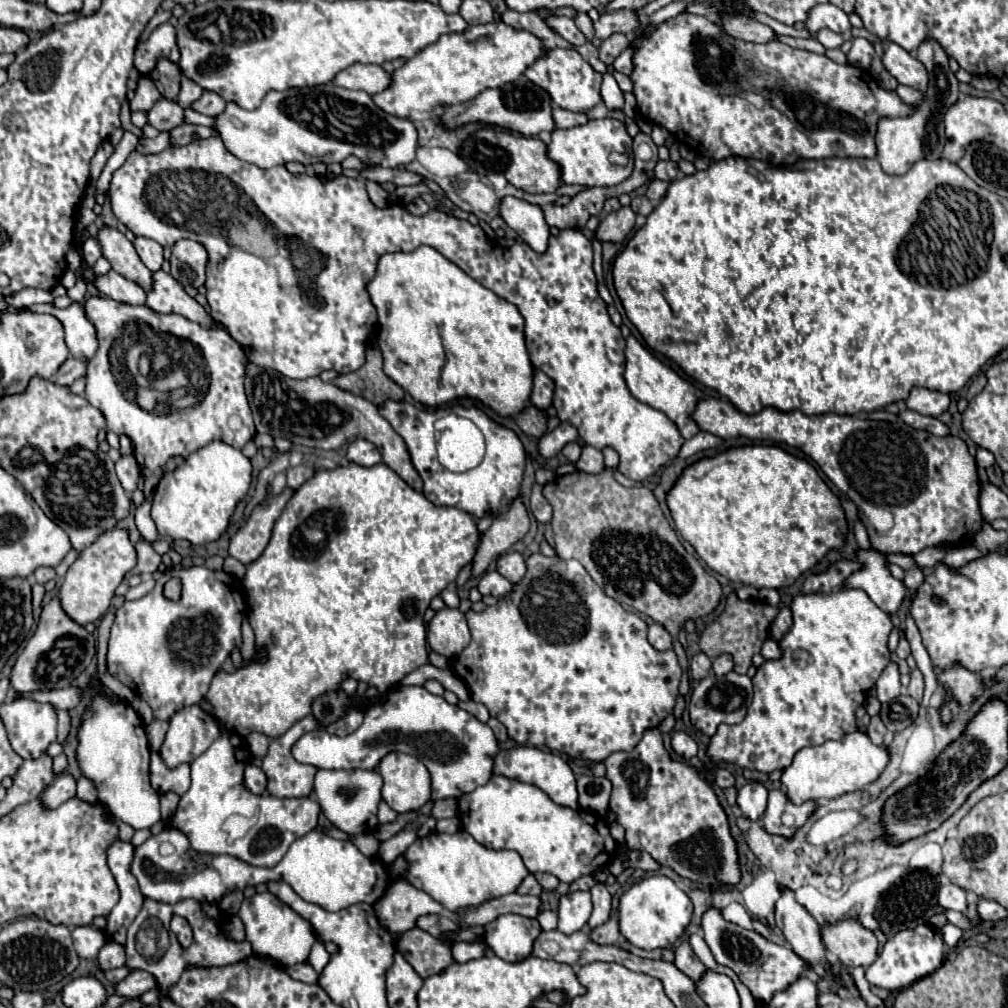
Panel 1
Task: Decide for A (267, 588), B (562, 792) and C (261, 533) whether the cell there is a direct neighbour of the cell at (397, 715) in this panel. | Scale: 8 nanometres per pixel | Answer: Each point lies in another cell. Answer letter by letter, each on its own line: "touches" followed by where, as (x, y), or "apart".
A: touches (390, 688)
B: touches (493, 762)
C: apart

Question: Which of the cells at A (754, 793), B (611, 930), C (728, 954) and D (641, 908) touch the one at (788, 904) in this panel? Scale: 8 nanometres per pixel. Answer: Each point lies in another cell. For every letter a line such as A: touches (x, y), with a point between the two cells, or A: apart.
A: apart
B: apart
C: touches (802, 957)
D: apart

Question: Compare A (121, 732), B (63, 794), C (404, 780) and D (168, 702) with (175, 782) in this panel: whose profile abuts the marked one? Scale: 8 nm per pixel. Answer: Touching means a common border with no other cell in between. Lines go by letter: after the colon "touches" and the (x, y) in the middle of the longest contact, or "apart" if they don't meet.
A: touches (149, 776)
B: apart
C: apart
D: apart

